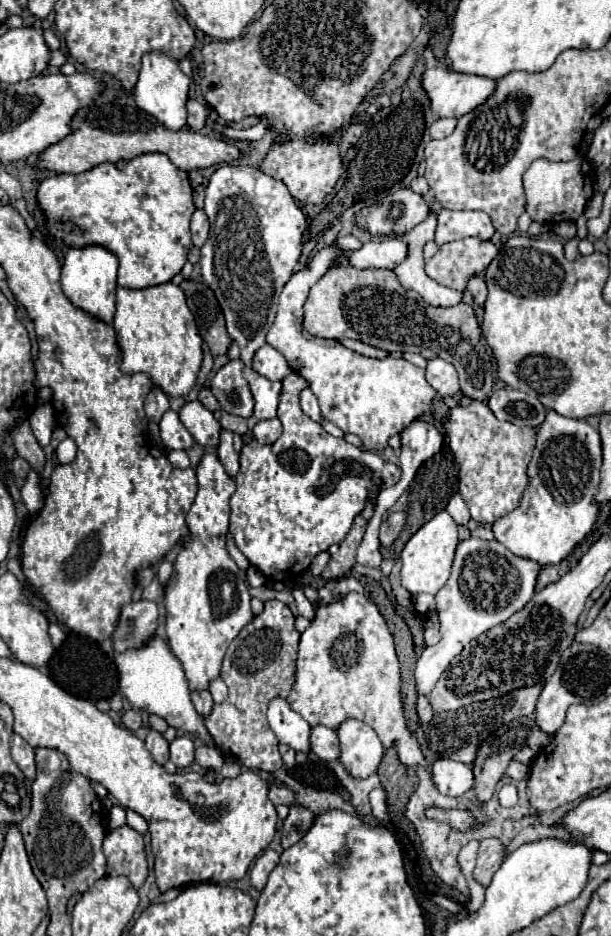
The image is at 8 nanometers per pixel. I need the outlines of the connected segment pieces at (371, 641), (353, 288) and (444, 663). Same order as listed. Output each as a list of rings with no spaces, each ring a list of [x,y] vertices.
[[[350,592],[342,600],[314,610],[314,618],[300,638],[296,680],[288,702],[310,726],[322,724],[336,730],[346,718],[358,718],[376,730],[384,748],[396,746],[402,764],[422,764],[430,770],[404,722],[394,638],[376,604],[364,594]]]
[[[338,258],[310,290],[304,328],[318,338],[340,340],[346,336],[388,352],[416,352],[426,360],[444,358],[456,368],[464,396],[486,400],[492,392],[494,370],[474,308],[466,302],[454,308],[430,306],[418,292],[404,288],[392,270],[360,270],[346,258]]]
[[[468,538],[458,544],[452,574],[450,574],[448,582],[444,584],[444,588],[440,588],[440,592],[436,594],[436,612],[440,618],[442,640],[436,646],[426,648],[416,662],[414,676],[416,676],[416,688],[418,688],[420,696],[430,696],[432,688],[436,686],[436,682],[440,680],[440,676],[452,662],[452,658],[456,658],[466,644],[470,644],[472,640],[482,636],[486,630],[490,630],[498,624],[504,624],[512,614],[520,612],[532,600],[538,570],[540,570],[540,564],[536,564],[532,560],[524,560],[520,556],[512,556],[512,552],[508,552],[498,540],[486,542],[486,540],[478,540],[478,538]]]

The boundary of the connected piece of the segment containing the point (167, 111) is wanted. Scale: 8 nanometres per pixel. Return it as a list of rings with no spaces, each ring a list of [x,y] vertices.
[[[154,50],[154,52],[148,52],[142,56],[142,68],[140,68],[138,82],[136,82],[132,94],[134,94],[138,108],[142,108],[144,112],[158,118],[166,128],[180,130],[186,126],[184,104],[188,100],[188,84],[190,84],[190,80],[178,68],[178,60],[160,50]]]

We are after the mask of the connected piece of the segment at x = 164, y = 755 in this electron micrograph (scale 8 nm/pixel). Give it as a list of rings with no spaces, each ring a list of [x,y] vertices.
[[[150,728],[148,738],[146,738],[146,748],[158,764],[166,764],[166,760],[168,760],[168,740],[162,736],[162,732]]]

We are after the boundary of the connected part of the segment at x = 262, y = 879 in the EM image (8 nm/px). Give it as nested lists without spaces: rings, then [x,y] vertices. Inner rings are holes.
[[[266,848],[262,852],[262,856],[254,862],[254,866],[250,870],[250,882],[256,890],[262,890],[266,886],[270,872],[278,866],[278,860],[280,860],[280,854],[272,848]]]

